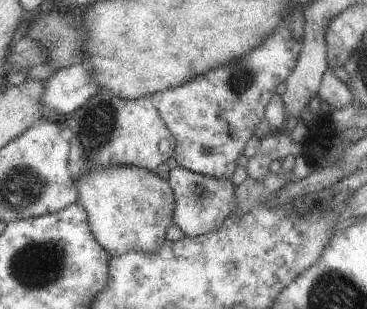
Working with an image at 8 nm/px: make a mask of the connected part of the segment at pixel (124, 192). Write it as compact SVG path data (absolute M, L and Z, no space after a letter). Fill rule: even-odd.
M99 165L95 169L89 169L85 173L81 173L77 179L74 179L74 186L76 189L76 201L83 211L87 215L88 227L95 238L95 241L109 254L109 257L115 257L116 255L125 255L129 251L135 251L135 253L155 253L157 249L165 243L165 230L169 229L169 225L172 224L172 211L174 206L173 196L171 188L166 179L157 177L154 171L147 171L147 169L141 169L140 167L133 167L133 165Z

